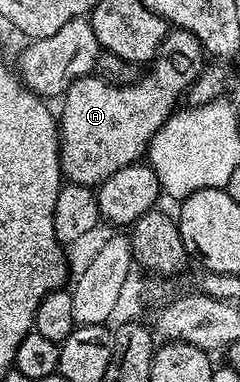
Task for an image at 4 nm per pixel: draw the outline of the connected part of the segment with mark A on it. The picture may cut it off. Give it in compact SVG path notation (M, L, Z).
M172 28L161 43L155 60L150 62L151 74L140 76L132 85L110 85L98 75L77 78L61 97L63 110L58 110L59 127L59 168L66 180L72 185L98 187L104 179L113 175L113 171L121 171L121 167L142 162L153 135L176 112L177 106L184 100L191 84L201 75L205 67L203 45L189 31Z

